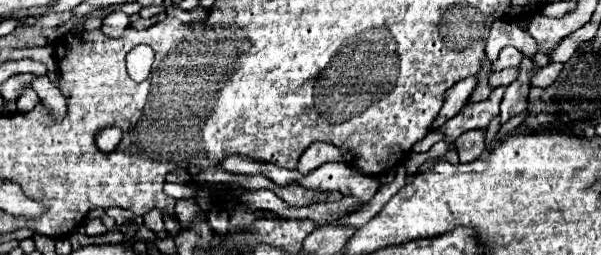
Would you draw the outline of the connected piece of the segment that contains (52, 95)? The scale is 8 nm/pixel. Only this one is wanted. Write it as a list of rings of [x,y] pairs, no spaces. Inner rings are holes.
[[[48,75],[36,77],[36,79],[32,81],[32,89],[38,93],[40,101],[44,101],[44,103],[52,109],[52,113],[54,113],[58,119],[66,115],[66,99],[62,97],[60,89],[48,79]]]

